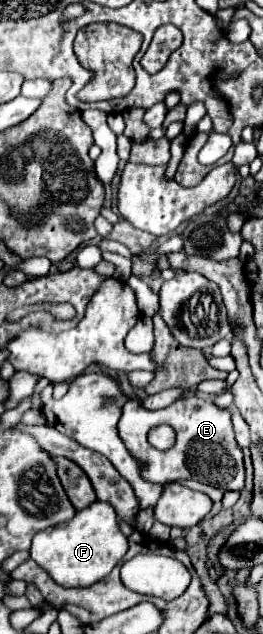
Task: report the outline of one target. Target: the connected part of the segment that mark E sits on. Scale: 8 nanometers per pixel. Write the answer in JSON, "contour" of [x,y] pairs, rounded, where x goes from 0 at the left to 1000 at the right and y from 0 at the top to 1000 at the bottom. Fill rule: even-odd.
{"contour":[[[730,623],[707,629],[677,629],[646,642],[601,648],[555,648],[540,645],[532,632],[487,632],[464,642],[449,683],[494,718],[525,724],[540,756],[570,762],[631,765],[684,756],[745,756],[844,774],[920,774],[935,765],[928,718],[890,689],[882,648],[821,642],[798,629]],[[616,667],[639,667],[669,680],[669,702],[639,711],[586,708],[555,692],[563,677]]]}

